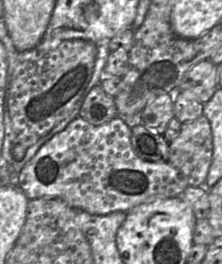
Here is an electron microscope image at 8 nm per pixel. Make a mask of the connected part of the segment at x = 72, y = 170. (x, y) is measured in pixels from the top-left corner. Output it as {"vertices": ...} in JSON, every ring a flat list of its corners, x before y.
{"vertices":[[76,117,67,127,46,142,18,174,18,185,29,199,59,198,76,210,94,215,129,212,134,207,157,199,180,196,189,186,185,175,169,163,157,163,140,158,131,144,131,127,121,117,103,125,93,125]]}

